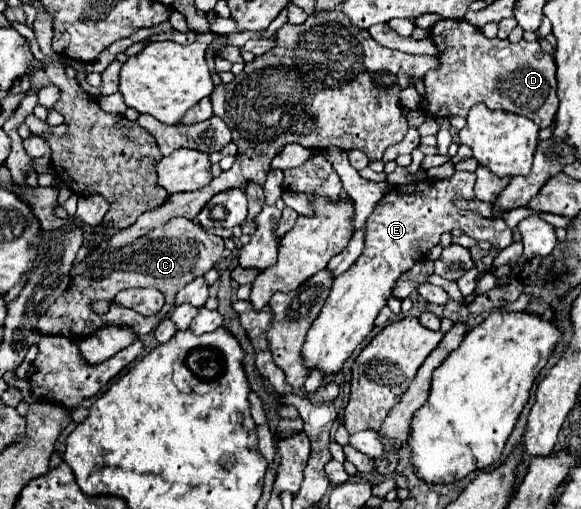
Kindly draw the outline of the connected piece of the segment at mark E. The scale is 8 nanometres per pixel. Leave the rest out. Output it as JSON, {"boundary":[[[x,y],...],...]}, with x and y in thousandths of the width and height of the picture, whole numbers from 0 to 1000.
{"boundary":[[[785,338],[764,354],[733,350],[716,361],[678,365],[668,381],[661,381],[630,432],[627,495],[592,538],[578,542],[565,589],[527,660],[520,695],[527,699],[530,723],[547,719],[558,735],[582,731],[640,652],[651,613],[668,601],[668,585],[675,582],[682,550],[716,515],[730,511],[757,475],[764,456],[792,448],[802,464],[840,475],[854,491],[867,491],[881,479],[881,452],[864,428],[833,428],[823,417],[788,409],[785,393],[792,389],[819,393],[816,338]]]}

